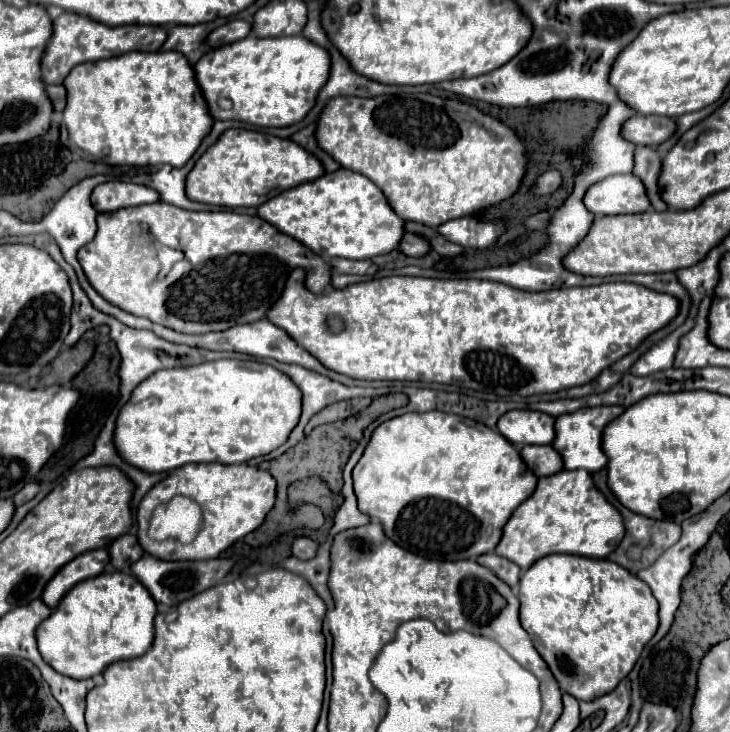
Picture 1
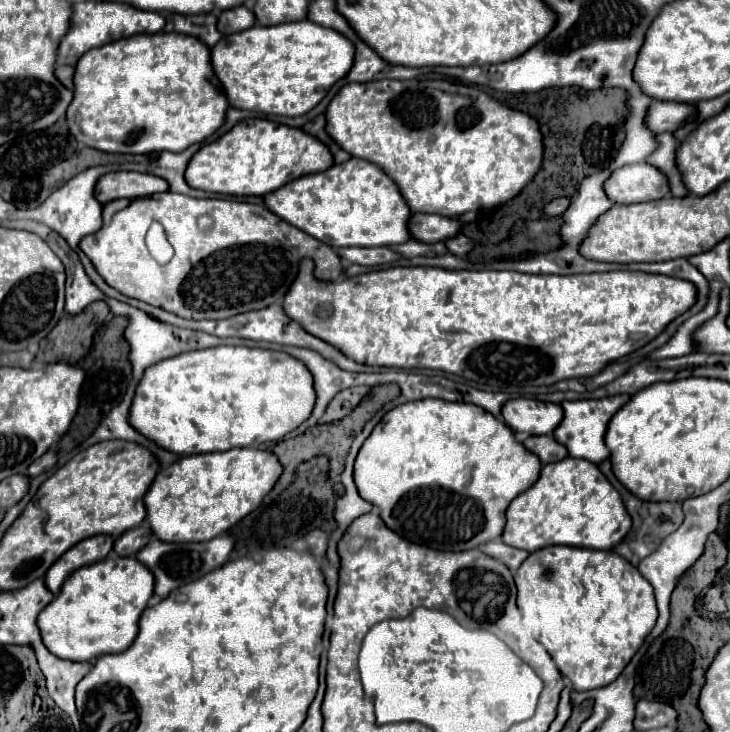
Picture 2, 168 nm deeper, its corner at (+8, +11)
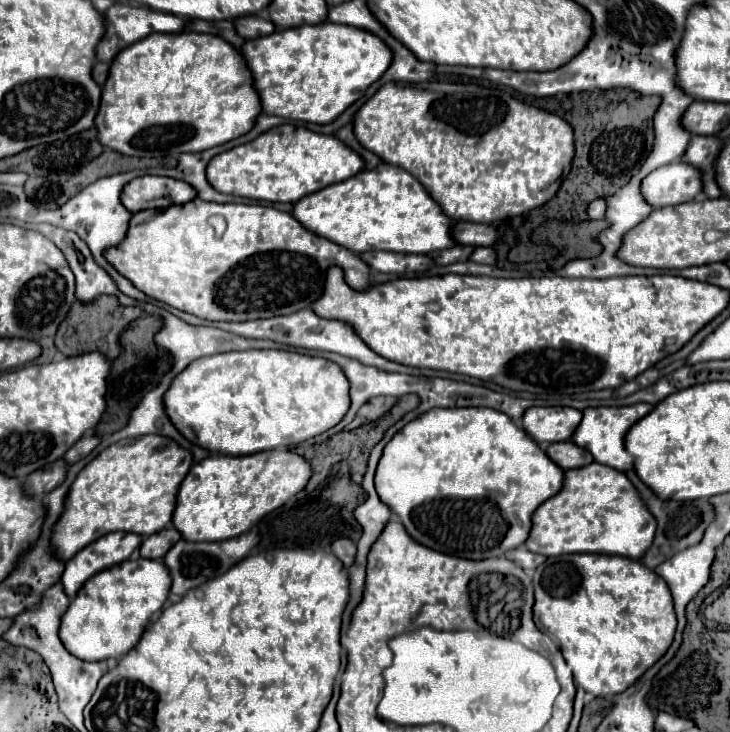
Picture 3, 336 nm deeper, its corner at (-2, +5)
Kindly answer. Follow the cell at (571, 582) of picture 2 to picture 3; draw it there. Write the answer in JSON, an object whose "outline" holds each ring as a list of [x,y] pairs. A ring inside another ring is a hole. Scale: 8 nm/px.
{"outline":[[[573,553],[549,557],[533,575],[535,623],[559,643],[575,681],[591,695],[623,693],[673,643],[677,617],[663,577],[635,559]]]}

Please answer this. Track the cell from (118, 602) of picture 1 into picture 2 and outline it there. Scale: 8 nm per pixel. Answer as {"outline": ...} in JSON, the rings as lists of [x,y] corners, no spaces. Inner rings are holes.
{"outline":[[[105,557],[99,563],[85,565],[71,573],[61,587],[61,593],[39,613],[37,627],[45,647],[67,661],[91,661],[105,653],[125,651],[139,631],[139,617],[153,595],[153,575],[149,569],[135,561],[135,557]]]}

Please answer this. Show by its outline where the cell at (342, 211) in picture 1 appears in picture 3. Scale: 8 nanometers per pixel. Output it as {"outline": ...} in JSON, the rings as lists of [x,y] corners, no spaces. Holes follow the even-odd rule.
{"outline":[[[383,163],[375,169],[365,169],[357,173],[355,177],[329,185],[317,193],[311,193],[295,203],[293,215],[297,221],[301,221],[309,231],[339,243],[347,247],[353,253],[363,253],[363,251],[399,251],[399,253],[433,253],[433,251],[443,251],[455,247],[455,239],[451,239],[451,223],[453,219],[443,213],[439,203],[427,193],[427,189],[405,169],[397,165]]]}

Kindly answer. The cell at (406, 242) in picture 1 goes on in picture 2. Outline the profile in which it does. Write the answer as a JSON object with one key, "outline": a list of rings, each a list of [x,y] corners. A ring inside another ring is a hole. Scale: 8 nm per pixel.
{"outline":[[[413,213],[409,219],[409,235],[421,243],[437,243],[447,237],[459,233],[459,221],[441,217],[441,215],[425,215]]]}

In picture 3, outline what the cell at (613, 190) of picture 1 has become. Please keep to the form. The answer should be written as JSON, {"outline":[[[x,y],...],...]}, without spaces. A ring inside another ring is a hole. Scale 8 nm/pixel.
{"outline":[[[675,161],[649,173],[643,179],[641,191],[653,207],[681,205],[683,201],[693,201],[703,191],[703,181],[699,179],[699,171],[695,171],[695,167]]]}

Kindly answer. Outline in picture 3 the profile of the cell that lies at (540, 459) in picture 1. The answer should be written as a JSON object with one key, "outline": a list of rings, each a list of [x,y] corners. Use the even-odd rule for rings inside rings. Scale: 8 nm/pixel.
{"outline":[[[561,441],[561,443],[551,443],[547,449],[547,455],[561,467],[561,469],[577,469],[593,463],[593,455],[589,451],[583,451],[571,441]]]}

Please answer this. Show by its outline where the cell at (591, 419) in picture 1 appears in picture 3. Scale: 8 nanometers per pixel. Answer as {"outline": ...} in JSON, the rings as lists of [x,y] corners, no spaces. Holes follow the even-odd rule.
{"outline":[[[637,403],[637,405],[629,405],[629,407],[585,409],[583,411],[583,421],[579,423],[579,427],[573,435],[573,441],[579,447],[591,451],[591,455],[595,457],[597,463],[609,465],[617,471],[629,471],[629,469],[633,469],[633,457],[625,449],[625,435],[639,419],[643,419],[651,411],[653,411],[653,405],[649,405],[649,403]]]}

